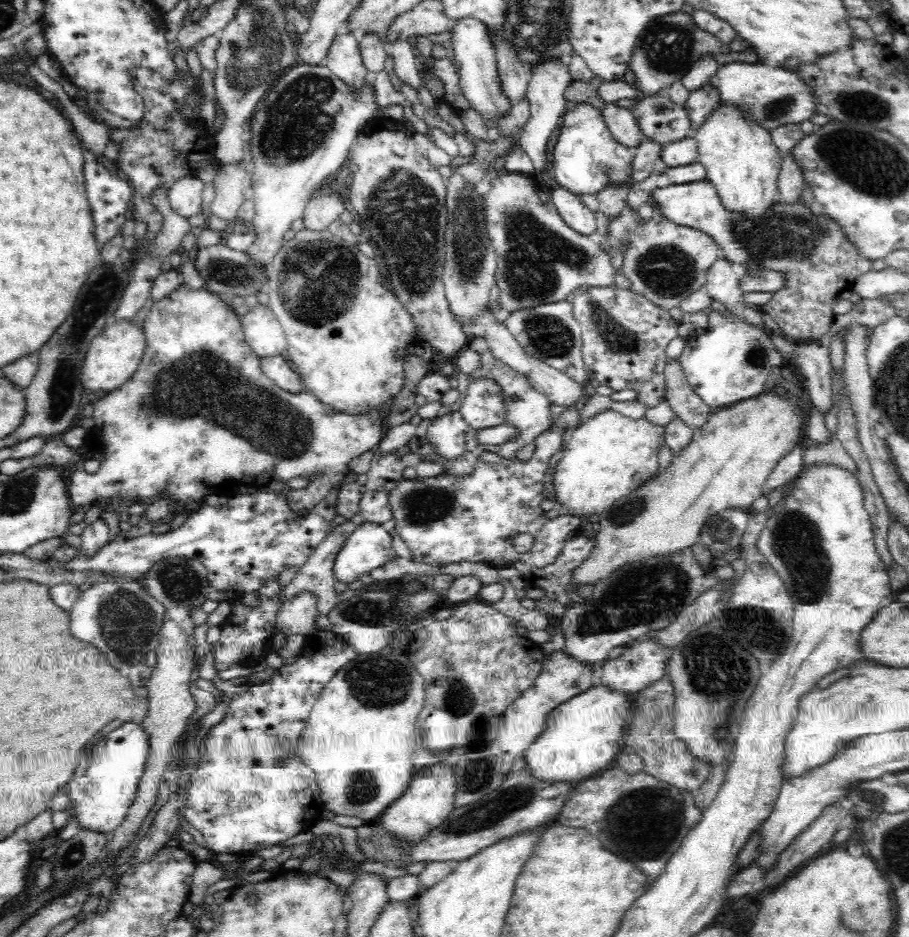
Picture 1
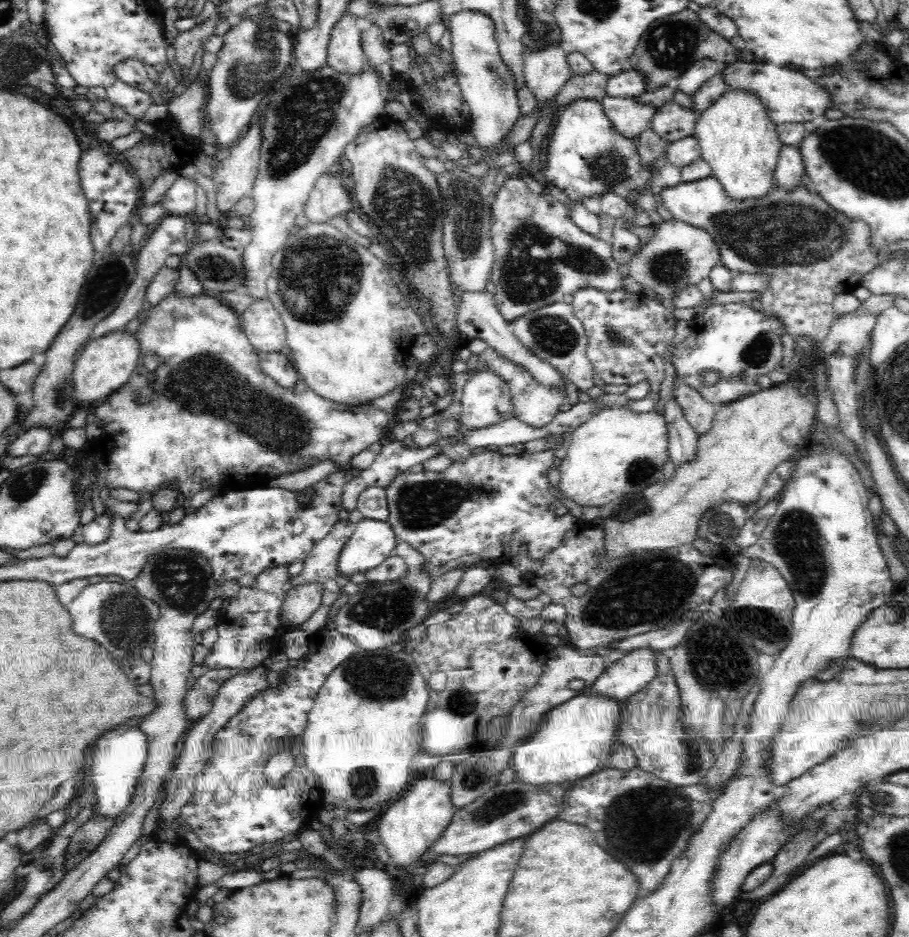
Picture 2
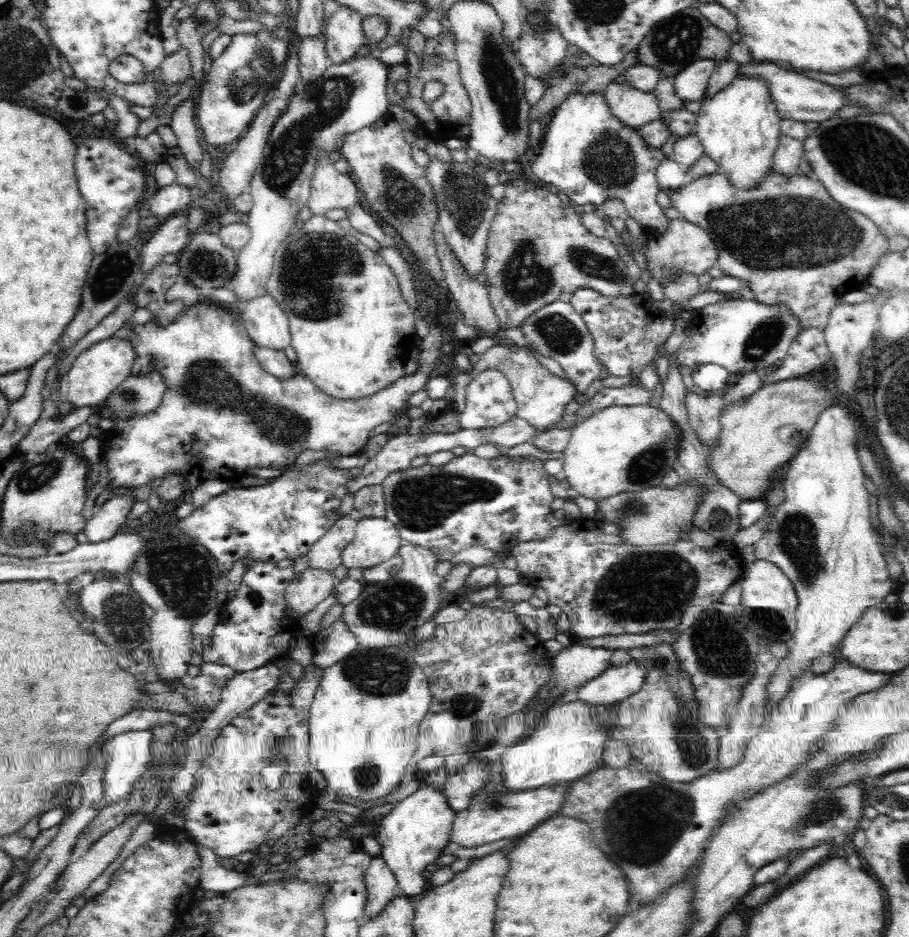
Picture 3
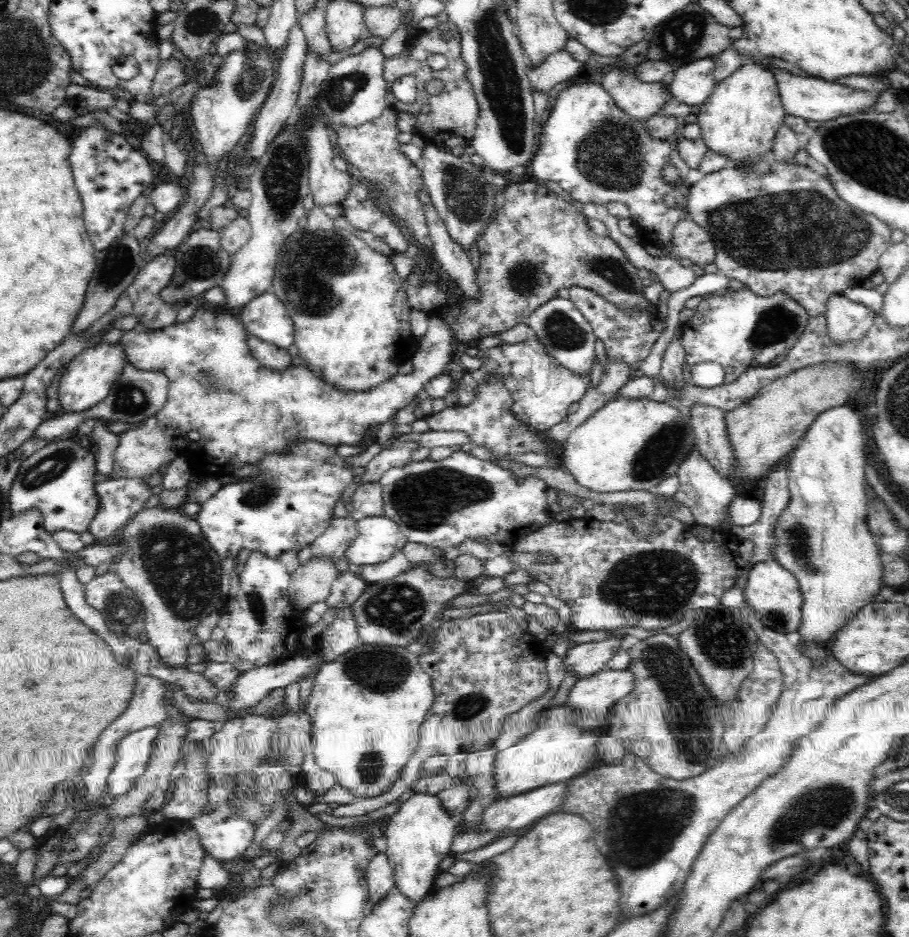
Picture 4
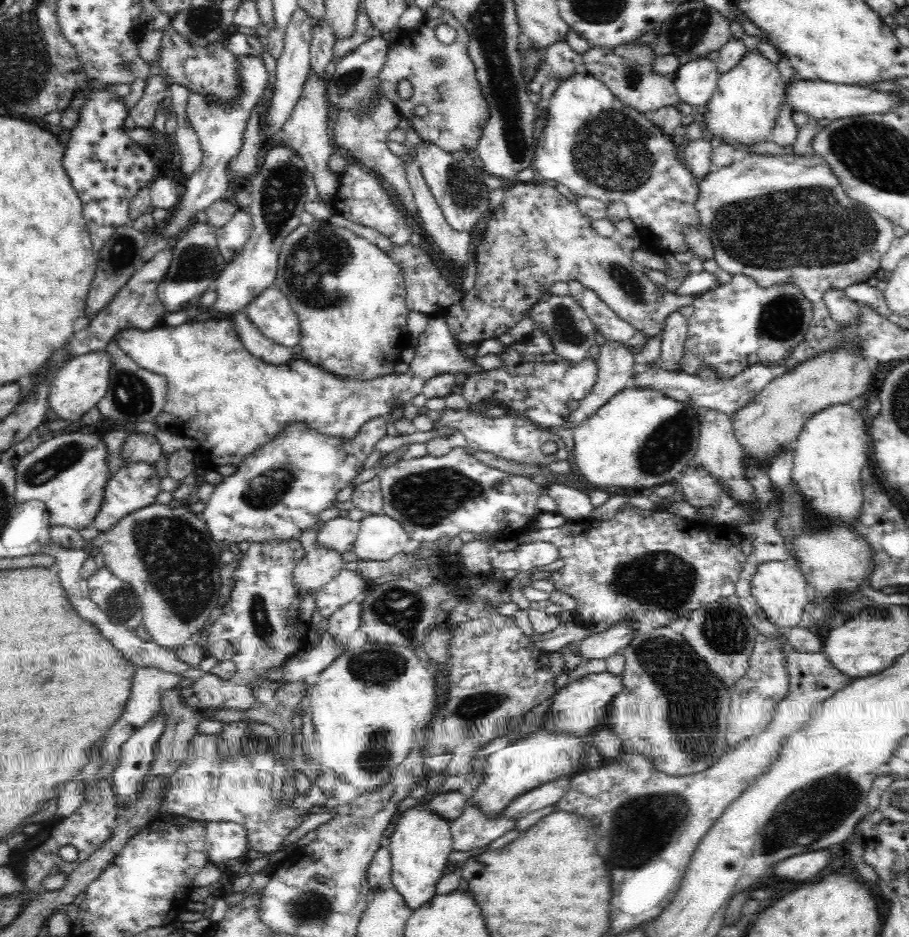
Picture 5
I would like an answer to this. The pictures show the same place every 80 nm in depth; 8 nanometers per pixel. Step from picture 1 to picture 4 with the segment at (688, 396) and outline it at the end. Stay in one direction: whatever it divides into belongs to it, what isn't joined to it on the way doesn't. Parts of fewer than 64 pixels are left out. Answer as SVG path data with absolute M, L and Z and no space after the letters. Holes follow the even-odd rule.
M694 403L687 414L702 458L708 460L718 473L727 476L735 465L735 458L728 442L725 412L713 406Z

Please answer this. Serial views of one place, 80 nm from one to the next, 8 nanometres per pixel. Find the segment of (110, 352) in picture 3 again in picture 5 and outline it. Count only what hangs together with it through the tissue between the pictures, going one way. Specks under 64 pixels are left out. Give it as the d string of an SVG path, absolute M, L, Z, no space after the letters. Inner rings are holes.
M105 349L96 352L87 352L82 356L76 356L67 361L60 370L58 370L50 392L48 392L48 410L49 416L54 419L62 419L76 425L82 419L82 416L94 408L109 388L111 384L112 361L110 353Z

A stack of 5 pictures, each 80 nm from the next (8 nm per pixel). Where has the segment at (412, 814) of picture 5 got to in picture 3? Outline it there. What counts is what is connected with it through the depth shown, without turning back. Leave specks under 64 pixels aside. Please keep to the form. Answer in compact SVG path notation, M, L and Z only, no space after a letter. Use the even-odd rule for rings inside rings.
M422 784L414 794L410 794L407 798L401 799L400 802L383 811L376 839L381 844L381 858L386 862L388 869L395 874L398 890L401 894L410 898L424 893L430 888L427 882L429 873L424 870L438 859L442 854L442 848L448 846L454 819L455 812L448 805L443 790L439 791L430 784L428 786Z

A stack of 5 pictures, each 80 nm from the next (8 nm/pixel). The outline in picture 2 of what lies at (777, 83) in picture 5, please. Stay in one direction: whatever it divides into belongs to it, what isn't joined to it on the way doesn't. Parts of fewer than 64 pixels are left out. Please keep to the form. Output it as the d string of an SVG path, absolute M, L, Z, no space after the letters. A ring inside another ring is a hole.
M727 90L698 117L693 137L700 145L700 157L710 165L711 176L720 181L732 200L766 196L775 184L775 168L782 146L775 126L759 98L745 90Z

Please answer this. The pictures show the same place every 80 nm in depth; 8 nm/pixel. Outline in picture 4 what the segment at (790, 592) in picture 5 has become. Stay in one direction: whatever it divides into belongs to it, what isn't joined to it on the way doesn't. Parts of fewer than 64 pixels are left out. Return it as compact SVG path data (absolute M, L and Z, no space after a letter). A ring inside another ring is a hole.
M774 558L757 562L749 568L743 598L747 604L744 610L748 608L754 610L756 618L759 618L766 628L771 628L774 632L784 635L799 629L803 598L798 581Z

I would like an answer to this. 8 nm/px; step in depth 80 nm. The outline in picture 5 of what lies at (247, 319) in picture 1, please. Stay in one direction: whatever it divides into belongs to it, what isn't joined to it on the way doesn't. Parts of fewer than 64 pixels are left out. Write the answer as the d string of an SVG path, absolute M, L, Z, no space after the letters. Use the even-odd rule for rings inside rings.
M276 287L263 290L242 311L254 328L276 344L286 348L299 344L298 317L290 309L288 299Z

